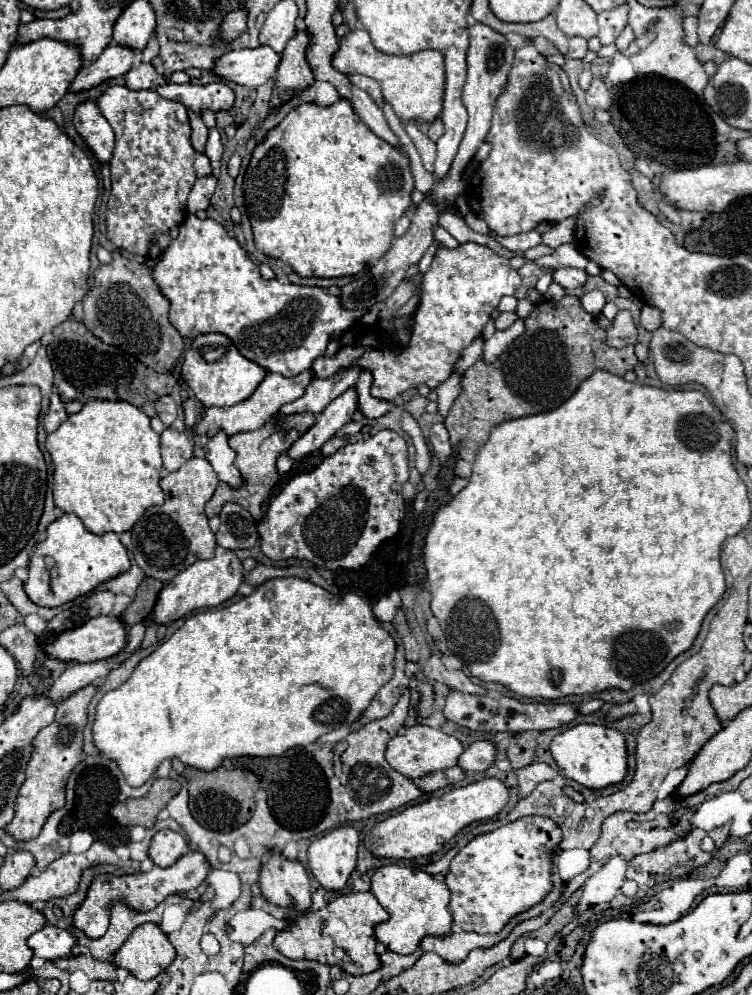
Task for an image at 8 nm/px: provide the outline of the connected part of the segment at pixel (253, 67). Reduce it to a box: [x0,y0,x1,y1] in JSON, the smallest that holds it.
[213,46,279,88]

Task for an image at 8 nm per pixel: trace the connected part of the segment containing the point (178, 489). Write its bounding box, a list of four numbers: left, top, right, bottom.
[133,458,219,582]

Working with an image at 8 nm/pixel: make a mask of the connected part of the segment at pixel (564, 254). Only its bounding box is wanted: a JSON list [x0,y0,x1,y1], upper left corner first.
[535,244,587,270]

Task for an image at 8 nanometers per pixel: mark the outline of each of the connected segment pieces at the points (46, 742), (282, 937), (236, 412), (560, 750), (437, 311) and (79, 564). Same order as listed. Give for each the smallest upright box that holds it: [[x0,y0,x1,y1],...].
[[7,684,99,840],[273,892,389,976],[191,370,313,438],[551,724,627,788],[311,242,521,402],[25,514,129,608]]

